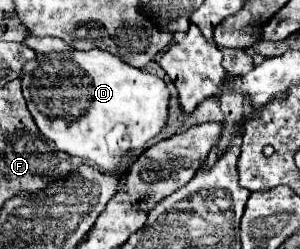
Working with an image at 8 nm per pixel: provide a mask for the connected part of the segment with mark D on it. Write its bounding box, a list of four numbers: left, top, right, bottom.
[21,48,169,170]

